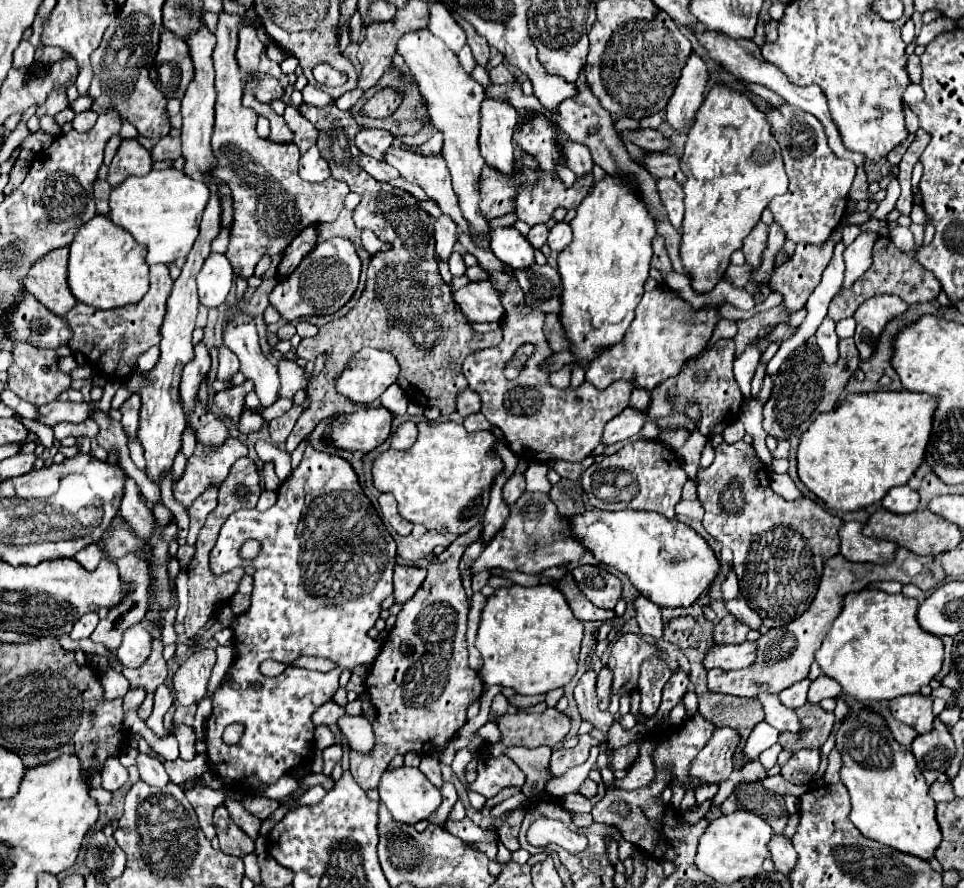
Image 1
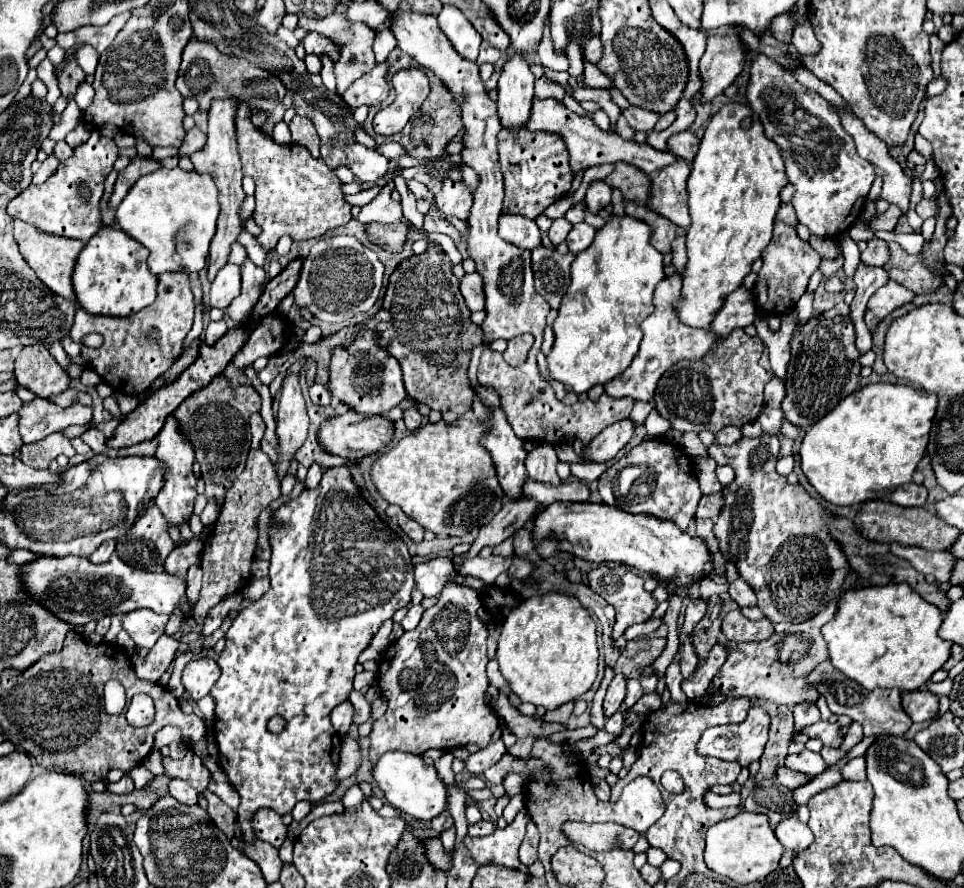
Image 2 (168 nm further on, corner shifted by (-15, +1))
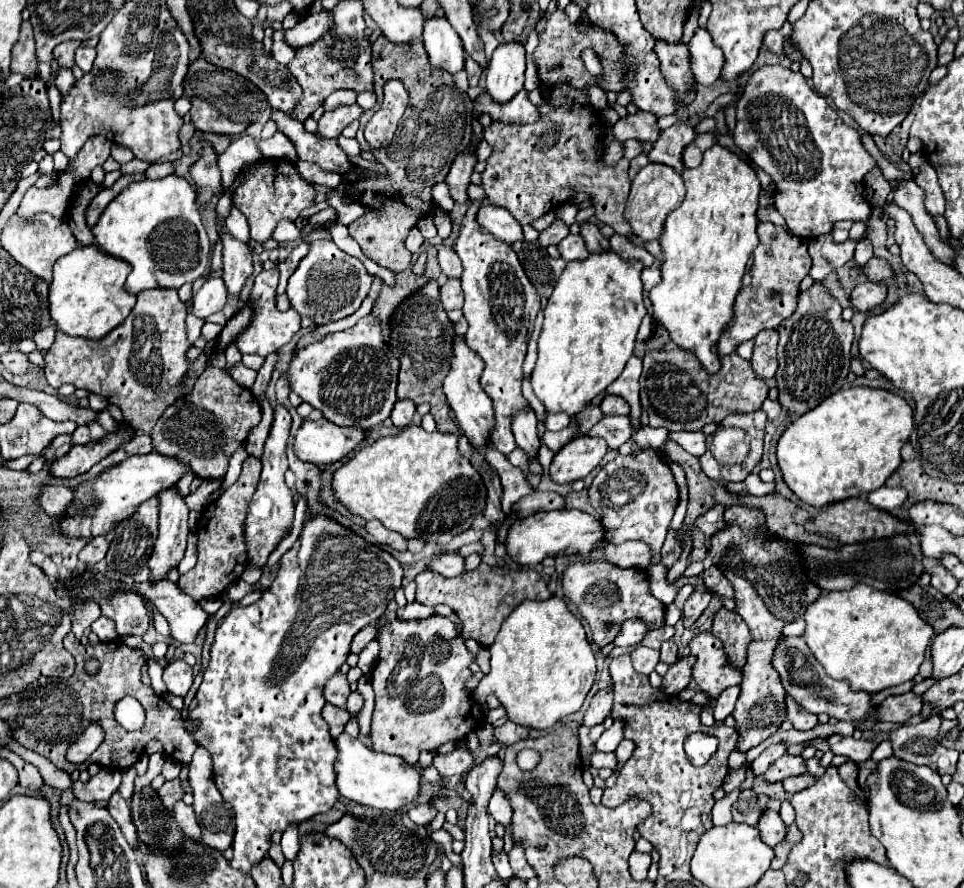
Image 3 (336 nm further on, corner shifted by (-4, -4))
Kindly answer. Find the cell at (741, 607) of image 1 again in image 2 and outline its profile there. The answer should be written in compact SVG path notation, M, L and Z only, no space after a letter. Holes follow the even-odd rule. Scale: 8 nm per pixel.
M736 579L734 583L730 583L728 593L740 607L756 607L758 603L756 593L748 587L748 583L744 583L744 579Z

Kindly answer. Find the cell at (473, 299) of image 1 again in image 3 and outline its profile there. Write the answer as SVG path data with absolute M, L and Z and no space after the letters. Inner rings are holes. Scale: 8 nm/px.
M449 278L445 286L441 288L441 304L445 310L455 310L463 306L463 290L461 290L461 280Z

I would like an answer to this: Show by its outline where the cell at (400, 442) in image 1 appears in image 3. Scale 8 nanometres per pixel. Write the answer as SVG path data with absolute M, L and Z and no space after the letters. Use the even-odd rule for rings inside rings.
M397 400L393 412L391 412L391 420L395 428L405 428L411 424L411 418L415 414L415 404L413 400Z

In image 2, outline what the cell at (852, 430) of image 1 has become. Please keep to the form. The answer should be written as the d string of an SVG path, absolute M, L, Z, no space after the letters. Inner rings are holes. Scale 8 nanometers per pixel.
M872 383L860 387L806 433L800 449L804 475L834 505L860 505L892 493L890 501L896 505L922 507L928 491L910 481L926 455L936 405L936 393L910 385Z

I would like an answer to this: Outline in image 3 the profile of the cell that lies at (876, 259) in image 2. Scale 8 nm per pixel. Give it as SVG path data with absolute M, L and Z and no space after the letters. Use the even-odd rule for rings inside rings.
M865 238L865 240L861 240L859 244L857 244L857 250L855 250L855 262L857 264L867 264L869 260L873 258L873 246L871 246L871 242Z

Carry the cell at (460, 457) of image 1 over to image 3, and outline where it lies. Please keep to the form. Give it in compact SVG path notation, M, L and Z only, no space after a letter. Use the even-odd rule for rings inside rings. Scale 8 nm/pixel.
M407 426L407 428L403 428L403 430L401 430L399 434L395 434L395 436L379 438L379 440L375 440L371 446L361 448L351 460L347 460L341 468L335 470L333 482L331 482L331 490L333 490L333 496L335 496L353 516L359 516L359 518L363 518L363 520L373 520L373 518L375 518L375 520L379 520L385 528L389 528L389 530L393 530L393 532L399 532L399 534L405 536L405 538L421 538L421 540L425 540L425 542L437 540L437 536L441 536L441 534L451 534L451 536L455 536L455 534L461 534L461 532L469 530L473 518L475 518L479 512L483 512L483 508L485 508L485 498L487 498L485 486L483 486L483 480L481 480L479 472L477 472L477 470L471 466L471 462L465 460L465 458L459 454L459 450L457 450L457 436L453 436L453 434L441 434L441 432L431 432L431 434L429 434L429 432L425 432L421 426Z

